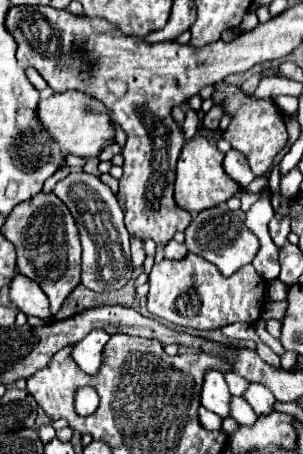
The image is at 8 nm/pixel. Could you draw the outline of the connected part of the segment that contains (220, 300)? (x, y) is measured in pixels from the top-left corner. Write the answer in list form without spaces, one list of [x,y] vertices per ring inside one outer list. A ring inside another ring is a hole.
[[[194,253],[178,261],[160,261],[150,273],[148,311],[174,325],[192,329],[218,329],[230,323],[256,323],[266,301],[266,281],[252,265],[240,267],[234,275],[224,277],[218,267]]]

